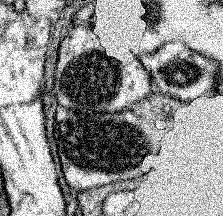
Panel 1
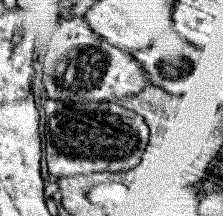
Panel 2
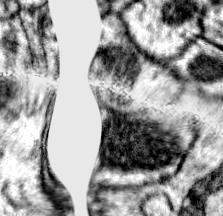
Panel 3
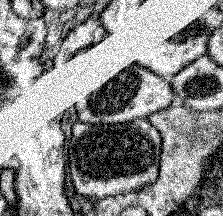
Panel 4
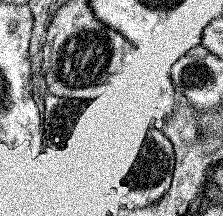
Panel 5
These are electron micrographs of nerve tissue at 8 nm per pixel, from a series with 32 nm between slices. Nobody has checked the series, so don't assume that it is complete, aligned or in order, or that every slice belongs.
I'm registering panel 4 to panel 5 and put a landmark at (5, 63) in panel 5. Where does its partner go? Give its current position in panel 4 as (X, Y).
(19, 68)

